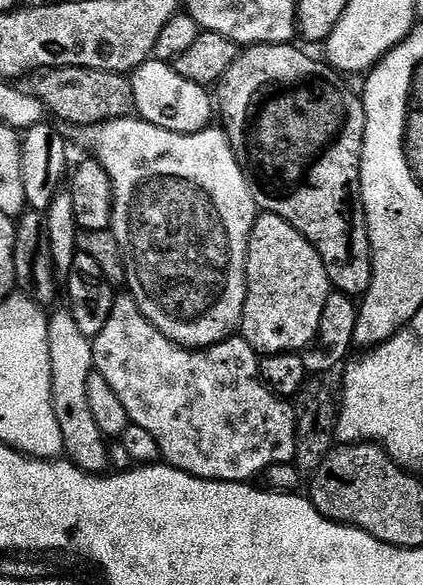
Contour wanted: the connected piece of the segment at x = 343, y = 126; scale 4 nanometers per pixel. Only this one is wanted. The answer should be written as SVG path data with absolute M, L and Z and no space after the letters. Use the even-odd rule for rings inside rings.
M256 43L253 47L245 48L238 54L236 61L232 61L232 69L228 69L228 73L224 73L222 82L217 84L216 107L220 112L220 119L222 115L221 130L225 131L234 150L236 161L242 167L244 177L248 181L248 189L254 198L255 208L268 215L284 217L284 221L288 221L288 225L292 225L292 229L299 231L312 244L320 261L324 261L324 269L328 273L333 290L342 291L351 297L361 297L370 287L374 272L374 261L370 258L370 234L366 228L366 211L362 208L362 150L366 136L366 114L359 92L357 90L354 92L342 80L345 78L335 71L329 63L321 58L318 59L305 55L298 45L289 43L281 43L280 45Z

